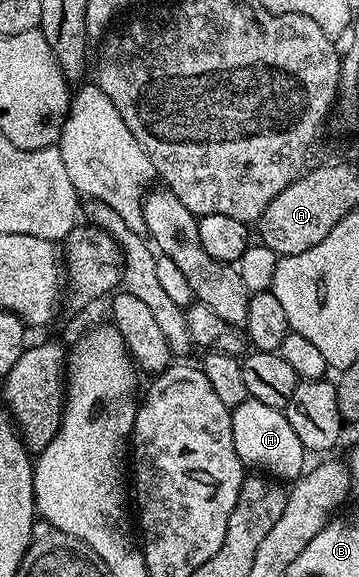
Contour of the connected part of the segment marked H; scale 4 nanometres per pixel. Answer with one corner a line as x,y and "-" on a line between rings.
249,397
232,410
231,424
233,445
244,466
257,467
265,470
262,471
265,473
273,471
272,476
281,481
294,481
304,474
307,452
280,408
264,405
261,401

